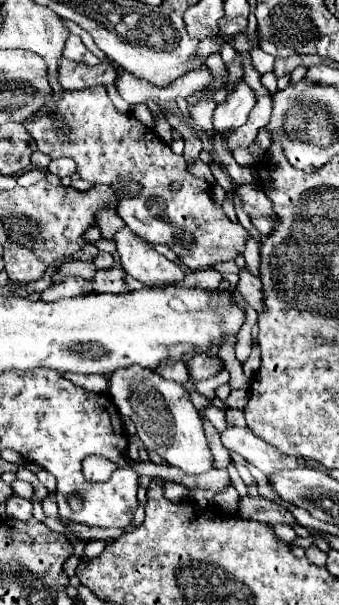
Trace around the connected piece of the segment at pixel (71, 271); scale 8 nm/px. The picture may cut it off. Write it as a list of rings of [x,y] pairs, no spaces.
[[[75,261],[65,264],[59,271],[53,274],[53,282],[51,282],[51,286],[55,286],[55,284],[59,284],[59,280],[63,280],[63,278],[67,278],[70,275],[78,275],[87,280],[91,280],[96,273],[96,266],[94,262],[82,262]]]

